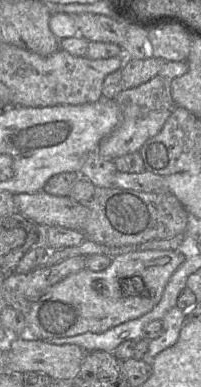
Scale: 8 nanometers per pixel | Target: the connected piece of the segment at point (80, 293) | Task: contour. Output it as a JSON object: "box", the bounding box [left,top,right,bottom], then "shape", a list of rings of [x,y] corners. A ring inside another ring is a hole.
{"box":[24,250,184,341],"shape":[[[178,250],[133,251],[114,257],[111,265],[103,271],[95,272],[84,268],[73,273],[53,285],[37,302],[32,303],[30,312],[24,315],[27,335],[51,341],[86,332],[102,333],[127,321],[138,319],[159,303],[168,281],[183,262],[184,255]]]}

